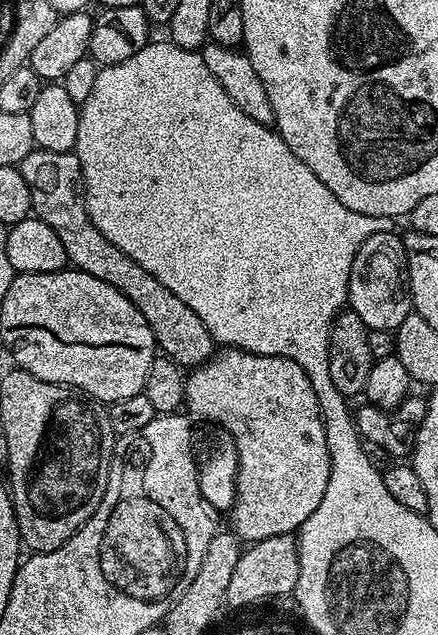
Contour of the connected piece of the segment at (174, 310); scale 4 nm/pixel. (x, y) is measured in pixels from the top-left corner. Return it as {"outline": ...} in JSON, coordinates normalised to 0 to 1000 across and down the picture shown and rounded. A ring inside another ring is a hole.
{"outline":[[[82,233],[39,263],[57,287],[66,287],[73,335],[103,350],[103,356],[121,356],[130,375],[139,375],[139,387],[148,387],[155,417],[194,431],[212,431],[212,438],[231,438],[231,444],[249,444],[249,450],[267,450],[267,457],[276,457],[276,463],[322,488],[331,507],[340,507],[340,520],[349,520],[370,559],[384,561],[420,583],[452,580],[491,559],[495,543],[477,520],[468,520],[468,507],[459,507],[459,501],[450,501],[450,494],[441,494],[441,488],[432,488],[395,457],[377,457],[340,425],[322,425],[295,400],[258,387],[258,381],[212,356],[189,310],[185,255],[169,238],[123,239]]]}

